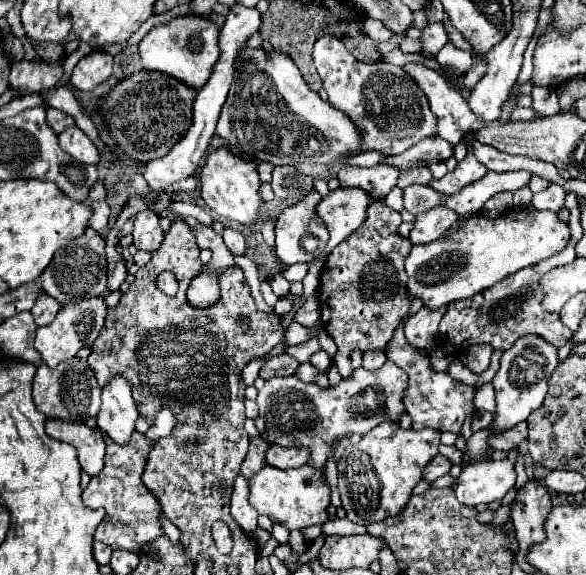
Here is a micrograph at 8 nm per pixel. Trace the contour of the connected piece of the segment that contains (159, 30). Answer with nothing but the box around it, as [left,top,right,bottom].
[138,16,220,90]

